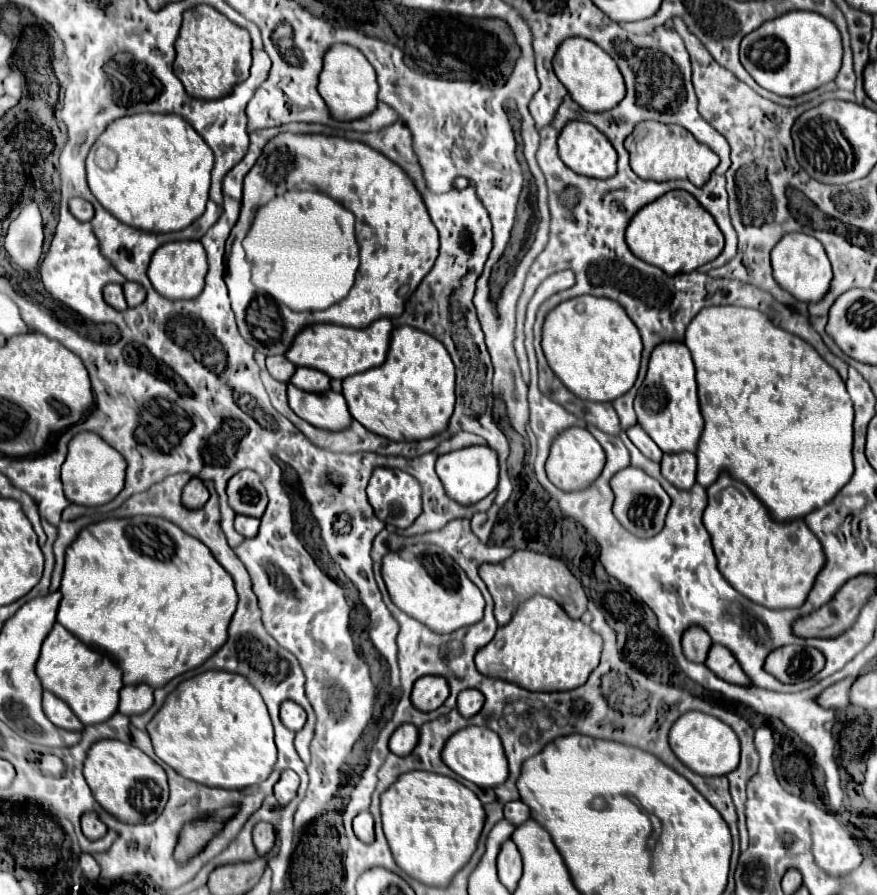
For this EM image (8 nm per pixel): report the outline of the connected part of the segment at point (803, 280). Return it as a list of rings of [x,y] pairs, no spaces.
[[[801,232],[785,234],[771,252],[771,266],[773,266],[775,282],[783,290],[789,290],[789,294],[793,294],[799,302],[819,302],[831,290],[833,270],[829,258],[821,242],[809,234],[801,234]]]

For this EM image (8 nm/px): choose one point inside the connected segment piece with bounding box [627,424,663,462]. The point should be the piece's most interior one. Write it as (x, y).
(637, 435)

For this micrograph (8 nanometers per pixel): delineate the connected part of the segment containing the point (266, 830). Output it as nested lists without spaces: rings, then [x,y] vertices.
[[[259,822],[253,830],[253,844],[257,848],[259,854],[265,854],[271,850],[275,842],[275,828],[273,824],[267,824],[267,822]]]

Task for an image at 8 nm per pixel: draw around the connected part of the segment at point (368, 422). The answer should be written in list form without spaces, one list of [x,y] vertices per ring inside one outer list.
[[[399,326],[393,330],[387,360],[373,370],[345,378],[343,396],[347,400],[351,416],[357,422],[361,422],[367,430],[373,430],[373,434],[381,434],[393,442],[413,442],[413,440],[433,438],[447,430],[449,418],[453,414],[455,366],[453,366],[449,352],[437,338],[433,338],[431,334],[425,334],[423,330],[417,330],[417,328]]]

